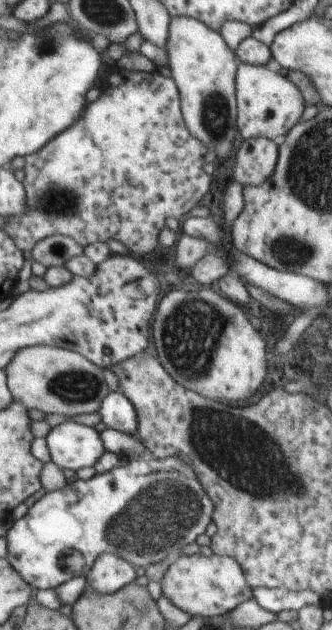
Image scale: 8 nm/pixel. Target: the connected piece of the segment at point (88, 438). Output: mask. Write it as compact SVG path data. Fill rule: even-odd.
M73 420L56 425L46 441L52 462L73 471L94 467L106 451L97 429Z

